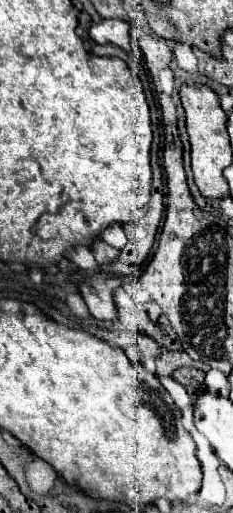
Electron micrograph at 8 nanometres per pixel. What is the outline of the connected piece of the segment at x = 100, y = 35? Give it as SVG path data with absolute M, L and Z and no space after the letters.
M101 19L99 23L91 23L87 29L89 37L99 45L117 45L125 49L127 53L133 51L131 39L129 39L129 23L121 19Z

